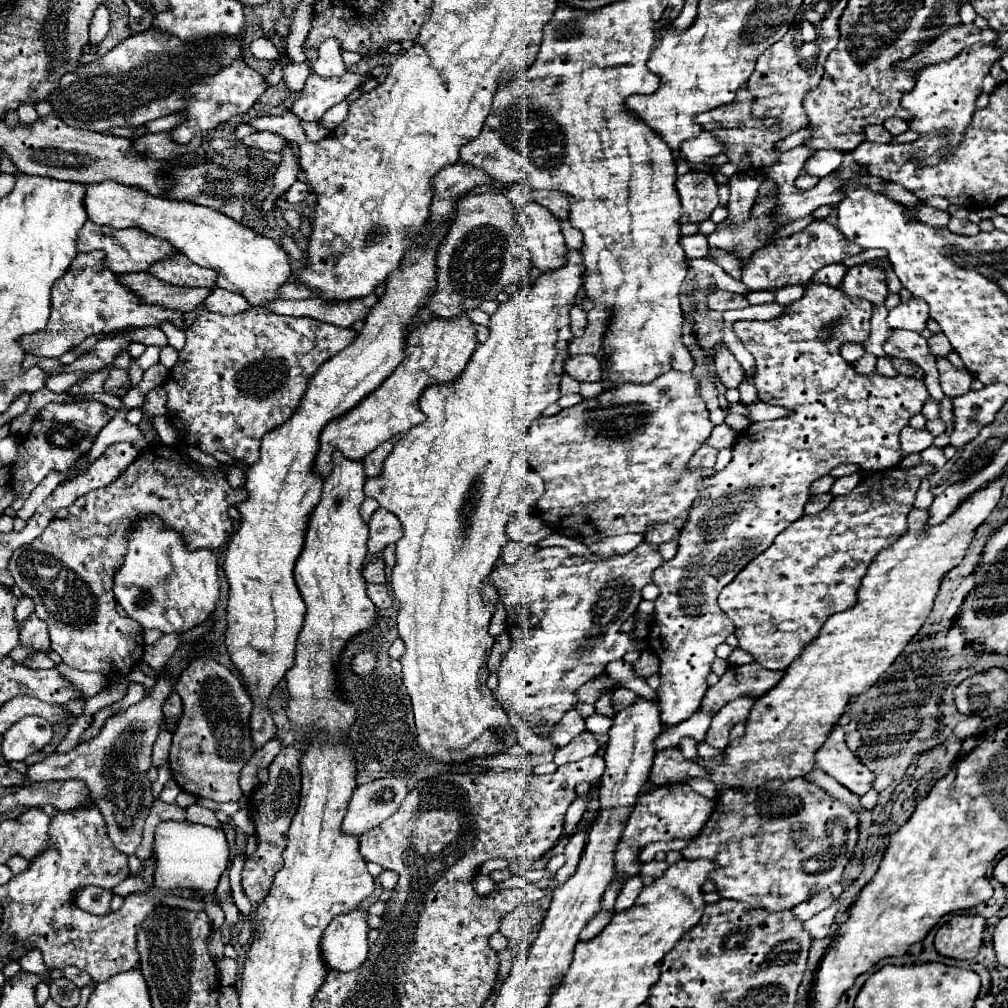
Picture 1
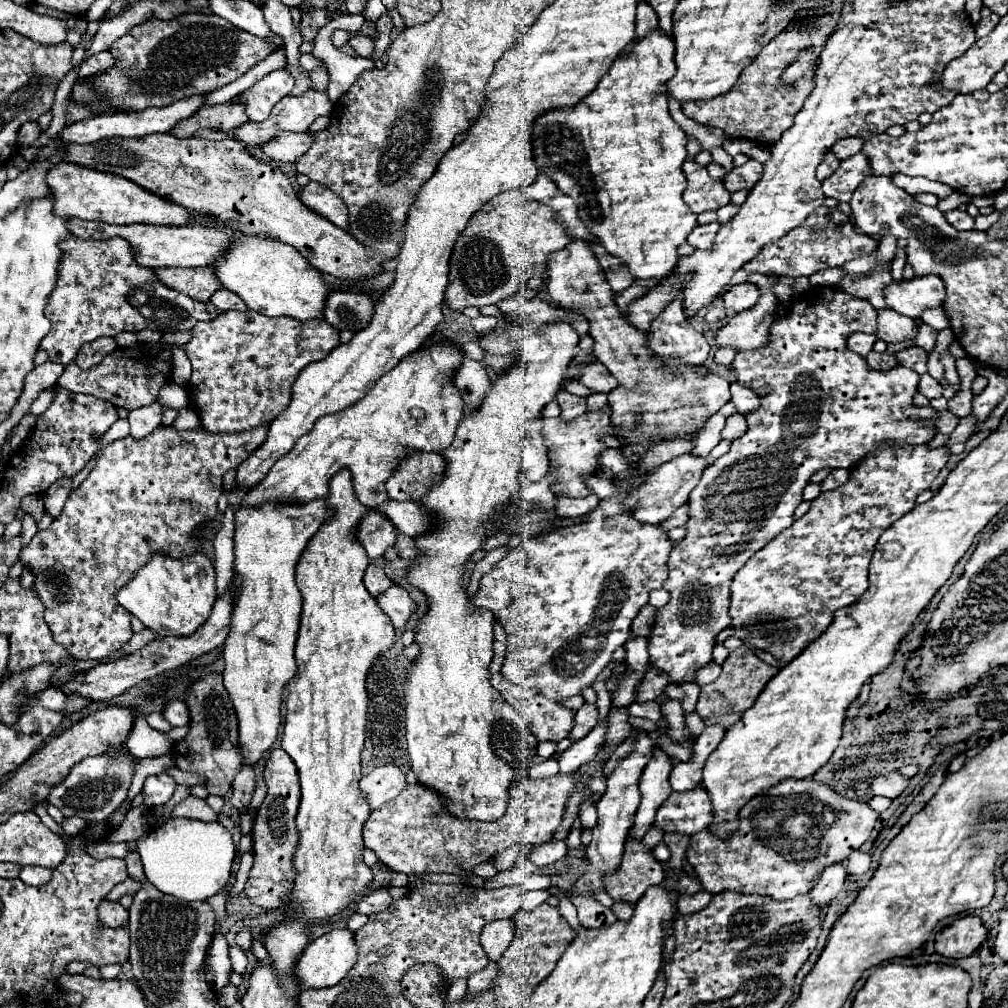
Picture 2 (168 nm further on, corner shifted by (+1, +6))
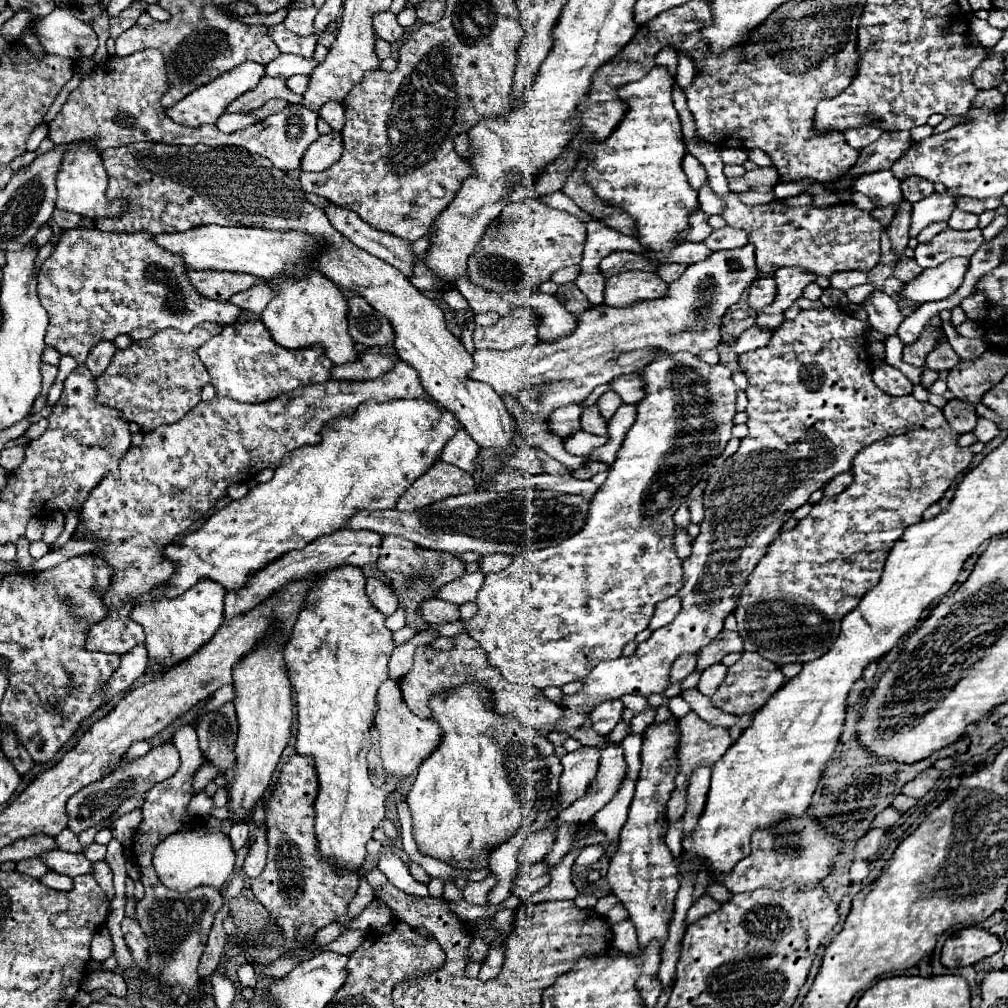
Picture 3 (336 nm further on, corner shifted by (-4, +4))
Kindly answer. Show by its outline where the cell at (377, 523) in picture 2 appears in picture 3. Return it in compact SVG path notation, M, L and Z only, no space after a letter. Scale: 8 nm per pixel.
M342 529L342 531L334 531L332 535L322 535L320 539L308 543L304 549L284 553L284 557L278 557L270 565L262 567L260 573L248 575L248 579L246 579L246 583L242 587L232 589L232 591L226 593L226 599L224 599L224 623L228 623L228 621L256 609L256 605L264 603L264 599L272 597L276 591L286 587L288 583L294 583L294 579L308 579L308 575L318 575L318 573L324 573L324 571L334 569L338 565L364 567L368 563L376 563L378 555L380 555L380 543L382 543L382 535L378 535L374 531Z

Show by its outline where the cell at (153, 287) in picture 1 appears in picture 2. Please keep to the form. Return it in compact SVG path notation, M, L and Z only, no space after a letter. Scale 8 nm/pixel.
M197 267L197 269L155 269L157 277L171 289L191 295L203 303L211 299L211 295L221 289L221 281L217 279L211 267Z

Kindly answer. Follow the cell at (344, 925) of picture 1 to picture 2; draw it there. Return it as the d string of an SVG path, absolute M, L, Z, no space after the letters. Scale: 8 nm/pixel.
M333 929L305 947L295 967L295 979L299 979L299 983L305 989L333 987L347 975L347 971L355 965L355 961L357 961L357 945L353 933L349 929Z

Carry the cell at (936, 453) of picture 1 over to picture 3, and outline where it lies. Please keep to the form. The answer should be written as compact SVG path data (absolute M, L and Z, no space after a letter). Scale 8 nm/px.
M978 417L978 423L974 427L974 437L982 443L988 443L990 439L994 439L998 435L998 425L990 419L984 419L984 417Z

